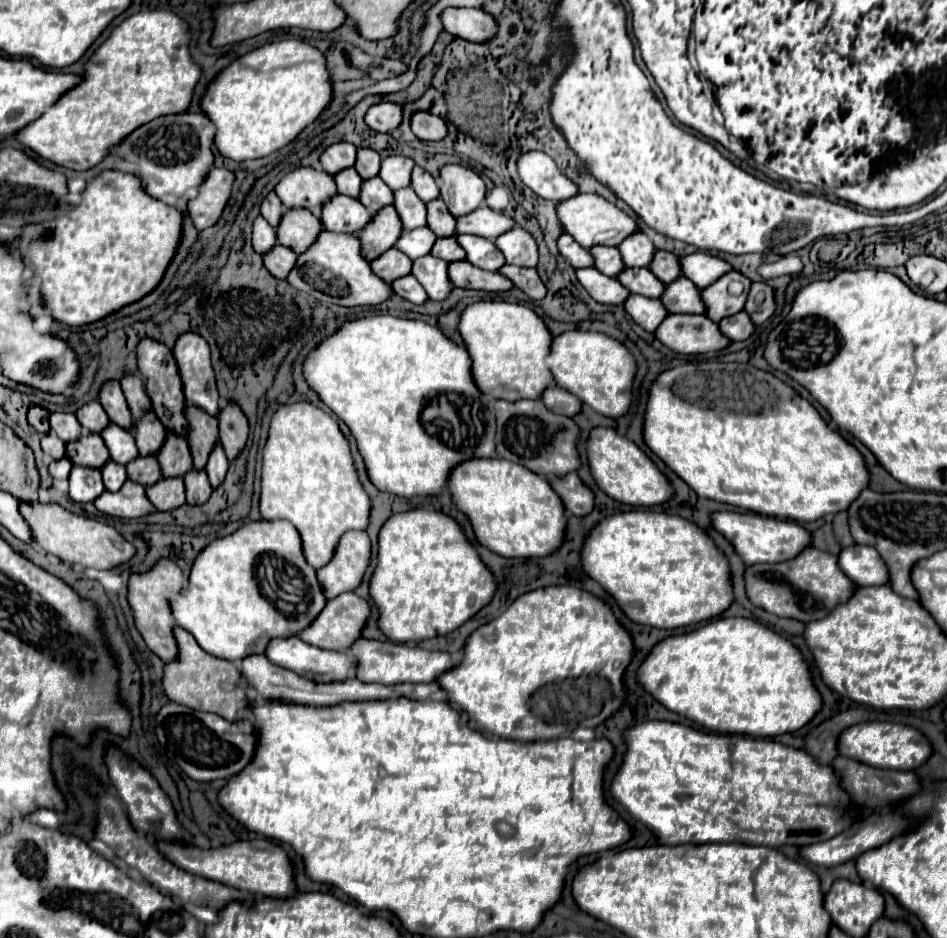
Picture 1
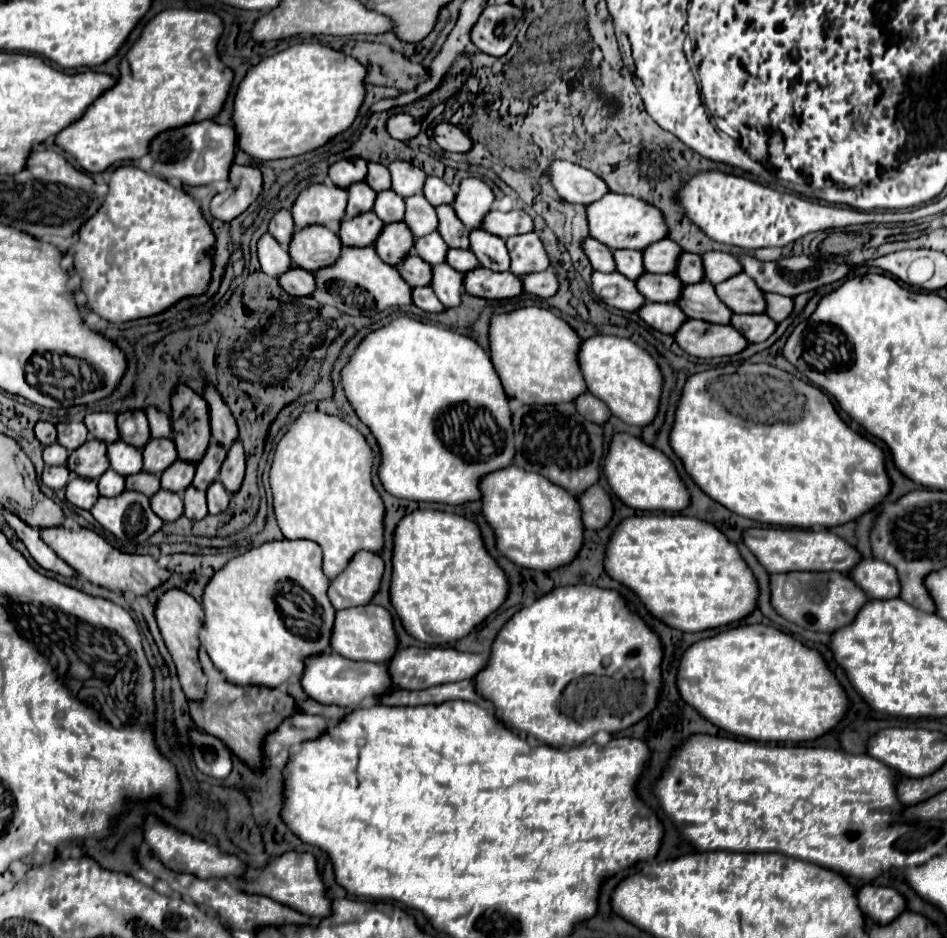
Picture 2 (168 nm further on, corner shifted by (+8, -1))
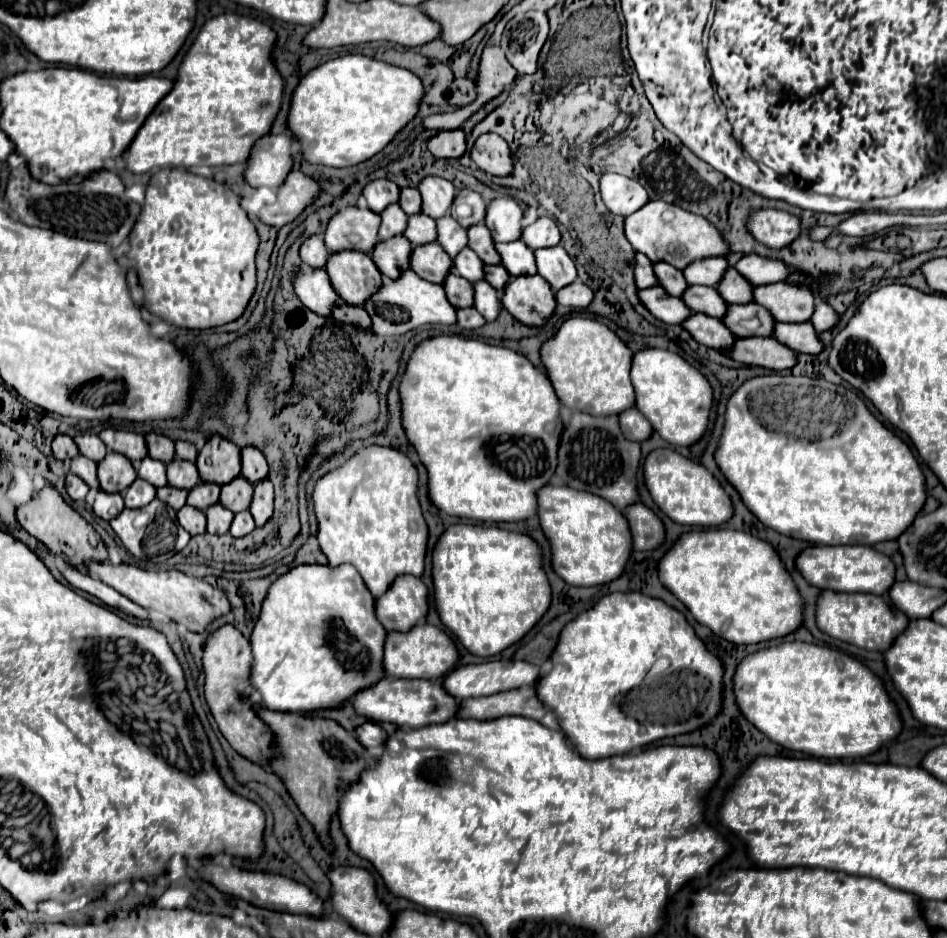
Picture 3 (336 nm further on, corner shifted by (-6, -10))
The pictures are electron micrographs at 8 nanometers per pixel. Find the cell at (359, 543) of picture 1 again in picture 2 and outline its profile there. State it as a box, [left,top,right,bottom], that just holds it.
[328,551,384,609]

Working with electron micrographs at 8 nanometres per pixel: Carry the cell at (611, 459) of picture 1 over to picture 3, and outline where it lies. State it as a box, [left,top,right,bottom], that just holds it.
[644,450,734,526]

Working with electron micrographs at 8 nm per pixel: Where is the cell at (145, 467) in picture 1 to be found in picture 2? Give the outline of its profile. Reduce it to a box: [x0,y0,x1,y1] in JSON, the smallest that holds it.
[126,471,160,497]

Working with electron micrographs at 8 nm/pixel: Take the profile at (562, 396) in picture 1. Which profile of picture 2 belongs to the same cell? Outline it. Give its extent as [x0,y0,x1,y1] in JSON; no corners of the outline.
[574,393,610,423]

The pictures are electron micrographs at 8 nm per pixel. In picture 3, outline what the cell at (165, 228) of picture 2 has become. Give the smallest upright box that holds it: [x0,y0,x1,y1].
[128,168,260,330]

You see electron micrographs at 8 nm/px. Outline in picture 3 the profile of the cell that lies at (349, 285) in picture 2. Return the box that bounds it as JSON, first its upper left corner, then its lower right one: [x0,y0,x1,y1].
[364,270,456,336]

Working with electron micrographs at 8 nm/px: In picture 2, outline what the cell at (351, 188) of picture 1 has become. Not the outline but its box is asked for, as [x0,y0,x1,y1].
[346,183,376,217]

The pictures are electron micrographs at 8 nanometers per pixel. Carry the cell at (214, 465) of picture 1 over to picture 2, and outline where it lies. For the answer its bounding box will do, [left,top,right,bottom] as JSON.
[206,479,228,515]

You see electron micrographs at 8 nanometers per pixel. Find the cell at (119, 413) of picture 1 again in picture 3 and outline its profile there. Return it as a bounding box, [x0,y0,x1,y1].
[148,436,174,464]

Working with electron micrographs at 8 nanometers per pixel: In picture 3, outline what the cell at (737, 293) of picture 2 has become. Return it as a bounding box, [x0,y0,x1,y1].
[754,282,814,322]

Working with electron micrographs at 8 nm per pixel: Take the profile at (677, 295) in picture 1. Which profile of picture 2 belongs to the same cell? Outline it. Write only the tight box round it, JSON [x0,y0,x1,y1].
[676,281,732,325]

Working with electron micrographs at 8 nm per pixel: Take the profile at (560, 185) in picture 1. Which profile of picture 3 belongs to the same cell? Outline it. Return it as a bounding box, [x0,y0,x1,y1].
[600,174,650,216]

